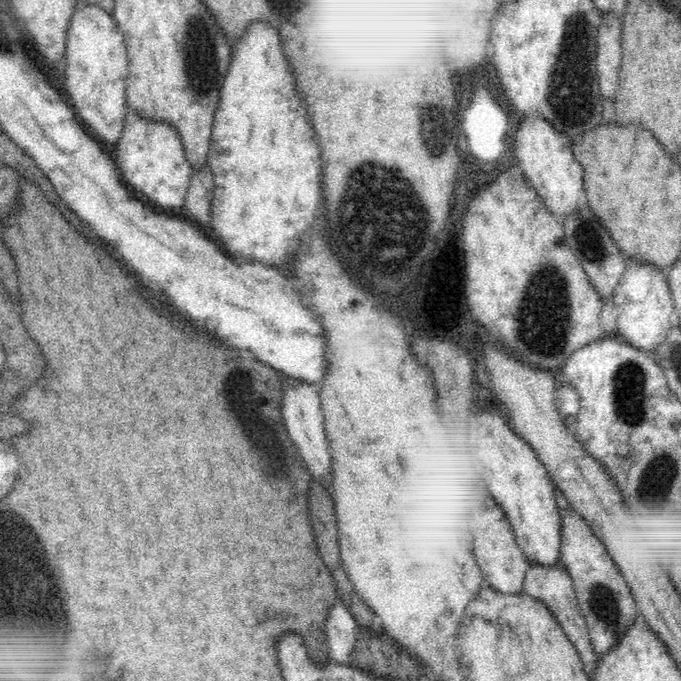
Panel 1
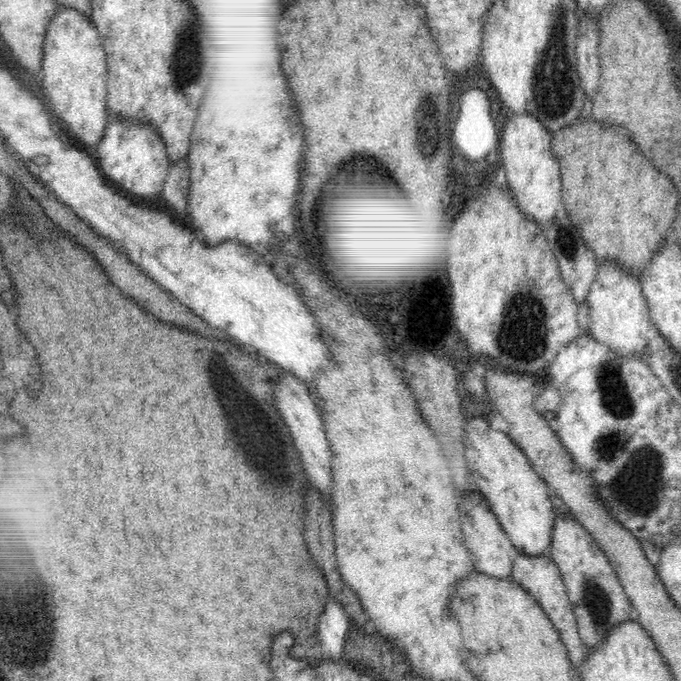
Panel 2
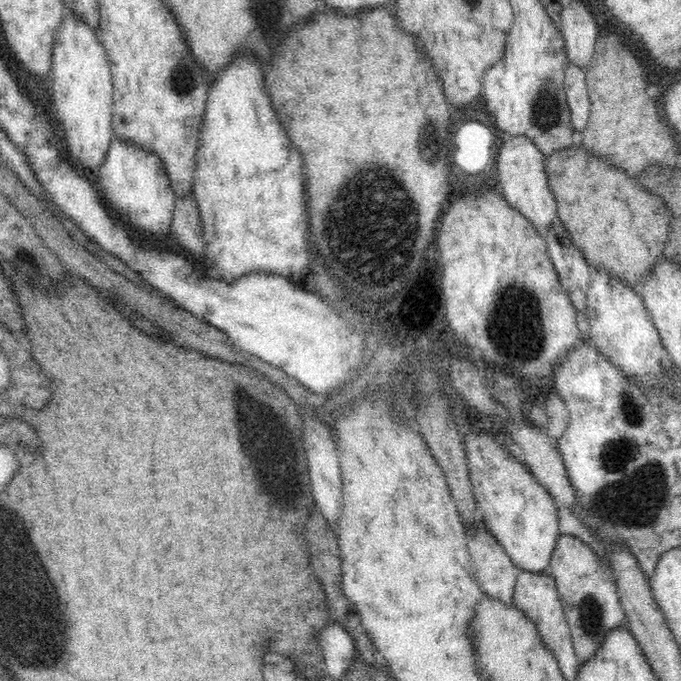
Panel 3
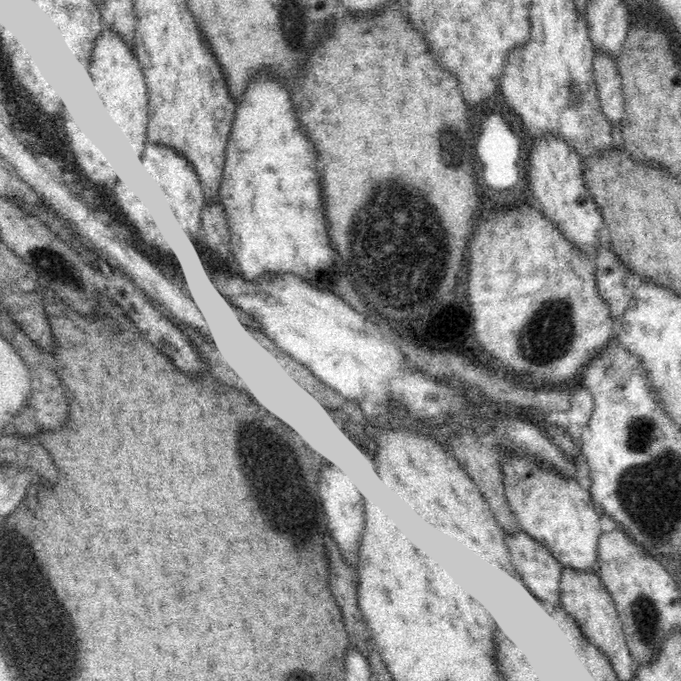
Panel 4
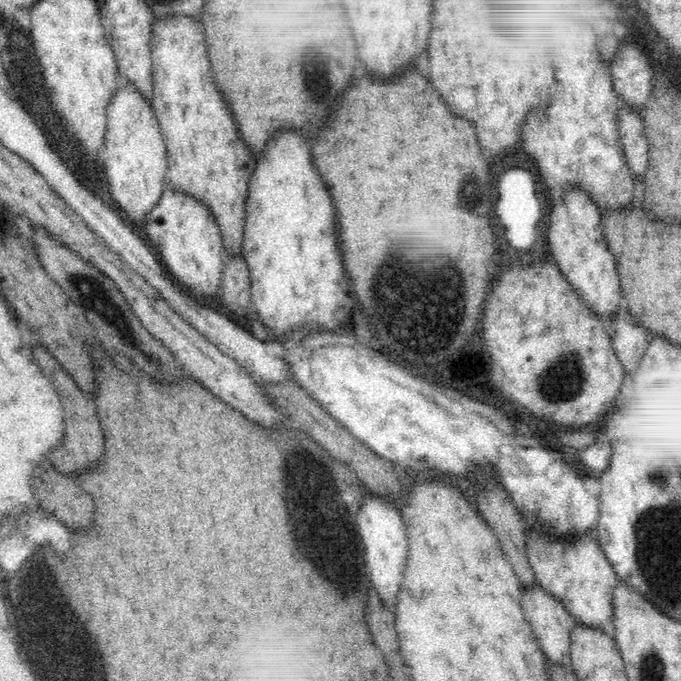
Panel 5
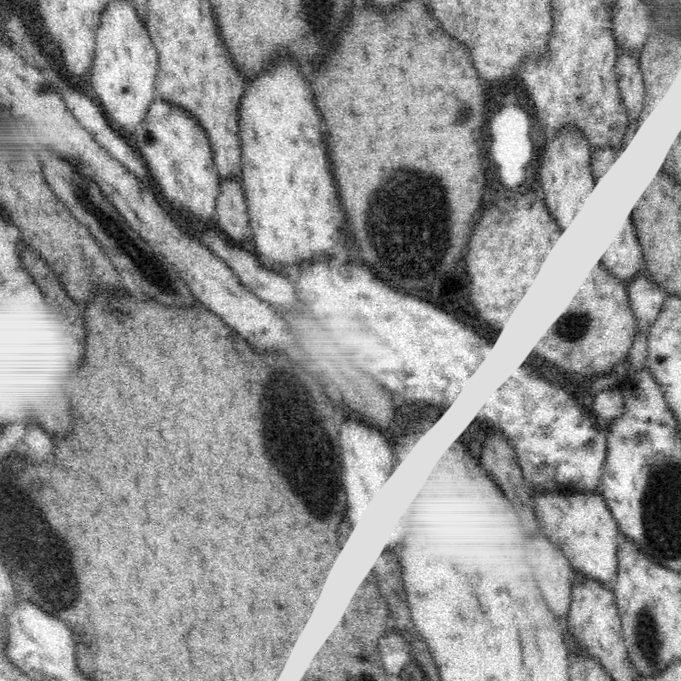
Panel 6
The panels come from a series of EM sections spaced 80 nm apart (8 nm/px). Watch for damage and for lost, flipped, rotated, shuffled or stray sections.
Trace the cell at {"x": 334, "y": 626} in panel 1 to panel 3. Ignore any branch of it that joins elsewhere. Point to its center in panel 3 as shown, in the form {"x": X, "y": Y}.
{"x": 338, "y": 645}

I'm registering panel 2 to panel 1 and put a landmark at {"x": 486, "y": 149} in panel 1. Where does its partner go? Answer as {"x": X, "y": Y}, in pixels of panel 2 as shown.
{"x": 475, "y": 136}

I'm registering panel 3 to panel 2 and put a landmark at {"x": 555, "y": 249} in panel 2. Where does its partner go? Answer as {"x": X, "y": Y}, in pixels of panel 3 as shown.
{"x": 549, "y": 235}

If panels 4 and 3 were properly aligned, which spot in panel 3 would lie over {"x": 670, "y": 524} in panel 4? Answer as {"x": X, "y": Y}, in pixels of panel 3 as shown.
{"x": 631, "y": 539}

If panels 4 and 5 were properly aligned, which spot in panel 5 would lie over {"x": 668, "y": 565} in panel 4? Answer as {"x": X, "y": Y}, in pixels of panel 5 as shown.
{"x": 675, "y": 608}

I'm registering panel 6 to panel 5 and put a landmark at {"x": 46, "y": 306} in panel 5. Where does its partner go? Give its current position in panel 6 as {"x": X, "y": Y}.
{"x": 33, "y": 199}

